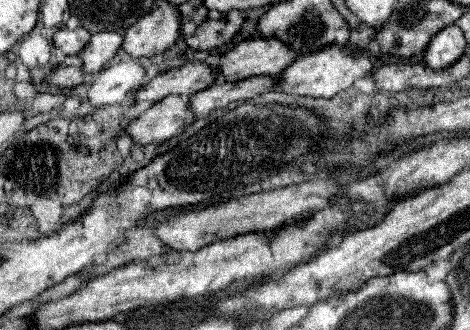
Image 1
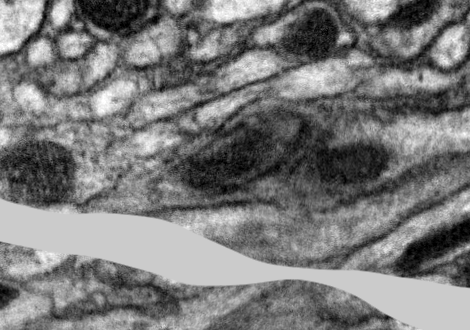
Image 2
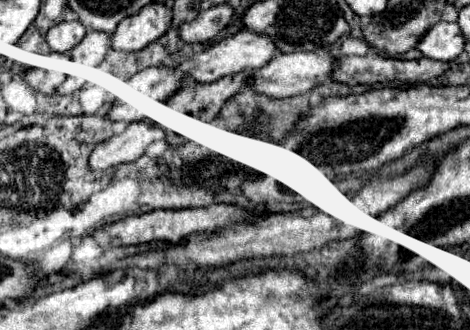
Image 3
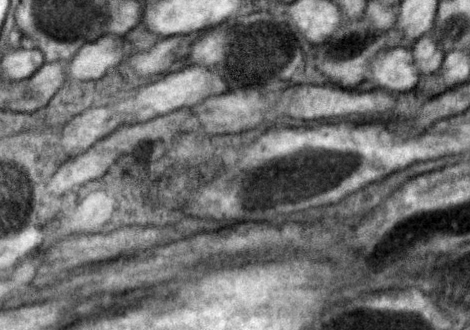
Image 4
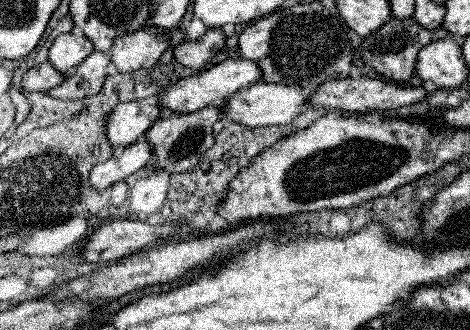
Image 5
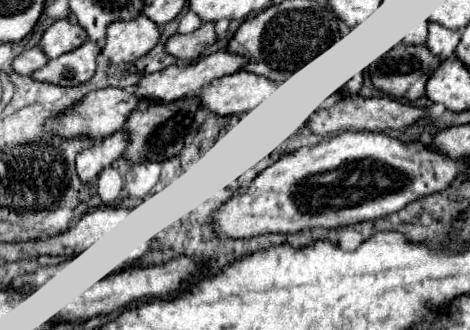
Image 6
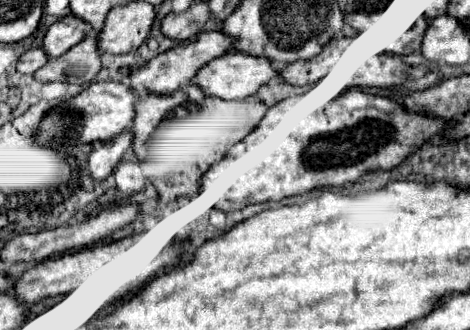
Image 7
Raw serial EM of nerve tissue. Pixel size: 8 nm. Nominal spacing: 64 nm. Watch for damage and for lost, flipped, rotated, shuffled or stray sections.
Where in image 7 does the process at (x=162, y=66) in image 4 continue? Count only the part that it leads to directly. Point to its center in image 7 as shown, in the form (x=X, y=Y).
(x=178, y=26)

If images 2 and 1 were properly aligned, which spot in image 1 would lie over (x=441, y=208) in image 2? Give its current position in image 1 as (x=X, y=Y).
(x=436, y=193)

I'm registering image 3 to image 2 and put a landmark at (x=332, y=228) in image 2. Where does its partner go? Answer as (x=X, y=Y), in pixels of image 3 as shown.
(x=323, y=221)

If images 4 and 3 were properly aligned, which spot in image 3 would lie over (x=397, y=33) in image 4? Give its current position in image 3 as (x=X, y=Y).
(x=438, y=7)

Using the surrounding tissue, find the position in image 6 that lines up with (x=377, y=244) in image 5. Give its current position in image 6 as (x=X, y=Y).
(x=382, y=259)

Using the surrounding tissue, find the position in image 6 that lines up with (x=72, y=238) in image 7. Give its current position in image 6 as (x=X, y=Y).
(x=52, y=248)

